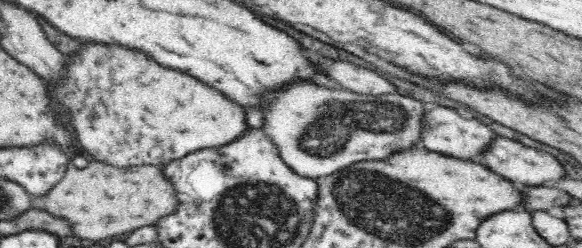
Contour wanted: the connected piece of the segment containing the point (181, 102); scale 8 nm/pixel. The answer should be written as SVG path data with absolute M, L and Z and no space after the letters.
M92 40L82 44L73 56L63 56L65 68L51 88L53 100L65 110L61 114L69 114L65 118L69 118L67 122L73 126L70 130L75 132L74 138L87 154L93 156L93 160L117 168L143 164L159 167L203 148L225 146L247 130L244 107L209 88L209 85L201 84L201 80L165 68L151 56L145 56L145 52L117 48L115 44L95 44Z

